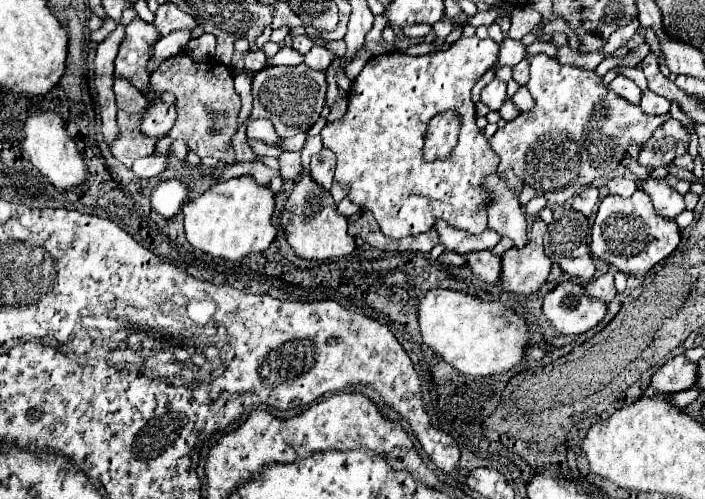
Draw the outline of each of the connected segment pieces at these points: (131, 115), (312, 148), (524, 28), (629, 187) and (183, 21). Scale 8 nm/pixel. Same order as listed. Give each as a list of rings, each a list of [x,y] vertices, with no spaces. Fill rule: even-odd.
[[[116,78],[114,80],[114,92],[116,92],[116,104],[118,104],[118,128],[120,136],[116,142],[110,144],[110,152],[124,164],[130,166],[136,158],[148,156],[156,150],[156,142],[152,138],[146,138],[140,129],[142,118],[150,107],[152,101],[146,94],[132,88],[128,80]]]
[[[320,135],[308,136],[303,150],[301,151],[301,161],[304,166],[302,176],[310,175],[310,159],[313,154],[320,151],[323,148]]]
[[[530,5],[516,6],[512,12],[508,35],[514,40],[521,40],[526,34],[538,25],[541,15]]]
[[[612,178],[612,180],[606,182],[606,186],[608,186],[610,194],[618,194],[622,198],[632,196],[634,190],[636,190],[636,182],[630,180],[630,178]]]
[[[160,4],[156,10],[156,28],[160,30],[162,36],[180,28],[194,30],[196,26],[198,26],[196,20],[184,14],[182,10],[178,10],[174,4]]]

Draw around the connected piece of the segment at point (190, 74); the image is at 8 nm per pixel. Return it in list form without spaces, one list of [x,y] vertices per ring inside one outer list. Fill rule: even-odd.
[[[188,54],[172,56],[160,64],[160,68],[152,74],[152,92],[170,92],[176,96],[176,122],[168,132],[168,138],[184,140],[192,152],[198,156],[214,156],[226,164],[232,164],[234,150],[230,146],[230,138],[238,128],[238,112],[240,112],[240,96],[234,90],[234,76],[228,66],[220,60],[210,58],[208,62],[192,62]]]

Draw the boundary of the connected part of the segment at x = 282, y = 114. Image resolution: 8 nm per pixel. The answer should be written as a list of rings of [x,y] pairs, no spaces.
[[[306,64],[300,66],[270,66],[254,74],[252,82],[252,96],[254,96],[254,110],[248,120],[268,118],[272,120],[280,138],[290,138],[298,132],[308,132],[314,122],[320,118],[324,96],[326,96],[326,76],[318,70],[308,68]]]

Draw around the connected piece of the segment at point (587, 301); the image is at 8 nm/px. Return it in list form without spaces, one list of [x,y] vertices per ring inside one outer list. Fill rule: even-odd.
[[[566,280],[566,282],[558,284],[554,290],[550,290],[550,292],[544,296],[542,310],[544,310],[546,318],[552,322],[552,326],[554,326],[560,334],[584,334],[584,332],[592,330],[594,326],[598,326],[598,324],[604,320],[608,306],[604,304],[604,300],[592,300],[592,298],[584,292],[584,286]]]

